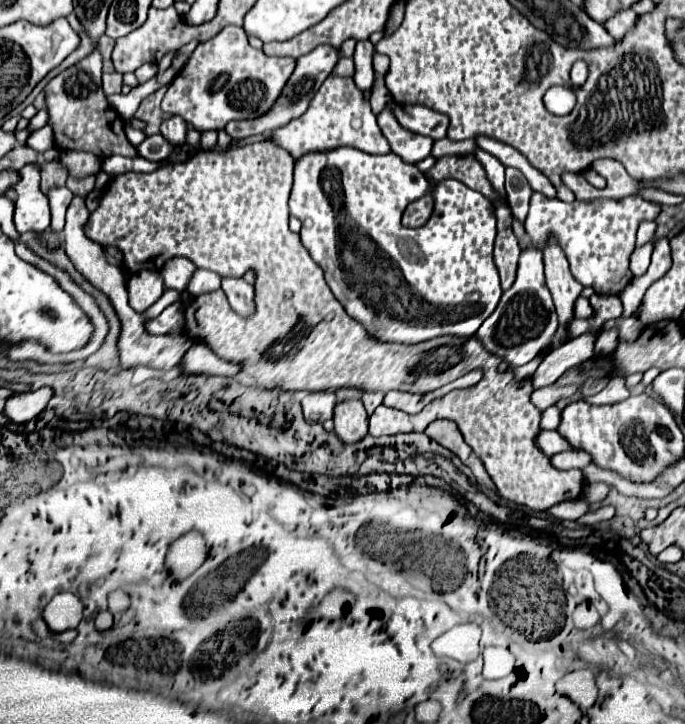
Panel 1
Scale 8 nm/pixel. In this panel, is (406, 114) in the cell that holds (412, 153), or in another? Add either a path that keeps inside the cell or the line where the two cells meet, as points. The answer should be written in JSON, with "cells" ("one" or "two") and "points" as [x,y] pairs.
{"cells":"two","points":[[388,105],[394,114],[395,120],[398,120],[402,127],[412,131],[412,133],[430,137],[434,141]]}

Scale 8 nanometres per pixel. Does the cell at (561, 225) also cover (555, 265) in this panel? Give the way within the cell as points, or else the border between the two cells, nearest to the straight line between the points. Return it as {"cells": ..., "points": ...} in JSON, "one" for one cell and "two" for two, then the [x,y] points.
{"cells":"two","points":[[543,250],[548,244],[550,237],[555,236],[565,251],[572,275],[585,286]]}

